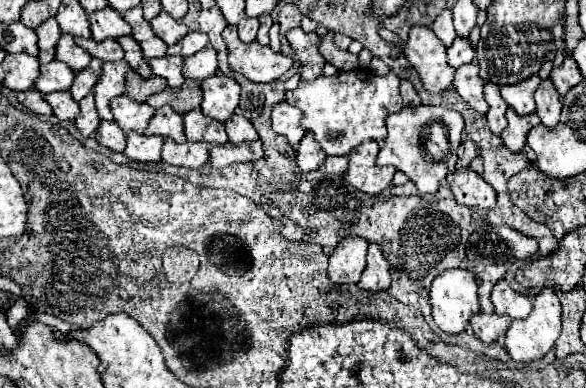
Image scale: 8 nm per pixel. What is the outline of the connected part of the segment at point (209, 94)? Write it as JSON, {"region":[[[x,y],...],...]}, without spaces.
{"region":[[[222,72],[206,78],[202,84],[202,104],[200,110],[218,122],[226,122],[240,102],[240,86],[234,78]]]}

